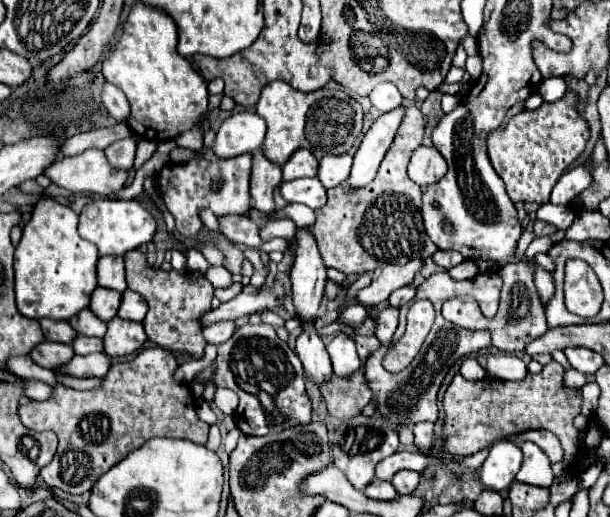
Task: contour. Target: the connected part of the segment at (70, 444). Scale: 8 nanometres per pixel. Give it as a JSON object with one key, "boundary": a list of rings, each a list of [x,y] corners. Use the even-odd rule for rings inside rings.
{"boundary":[[[152,346],[142,350],[132,362],[114,364],[98,388],[74,390],[56,384],[48,400],[32,400],[20,406],[18,414],[25,427],[36,432],[52,430],[58,436],[58,450],[52,462],[40,470],[40,478],[50,488],[84,494],[130,450],[140,448],[154,436],[188,438],[196,444],[206,444],[208,424],[194,414],[194,396],[188,384],[174,378],[176,368],[178,364],[170,350]],[[62,454],[64,472],[60,464]]]}

